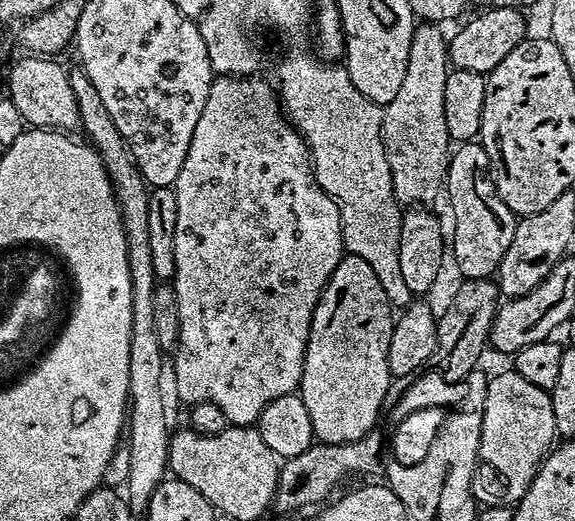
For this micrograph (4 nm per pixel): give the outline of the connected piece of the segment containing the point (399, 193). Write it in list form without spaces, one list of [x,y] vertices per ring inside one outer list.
[[[408,61],[404,83],[396,91],[396,99],[384,106],[382,114],[382,142],[386,145],[386,155],[390,164],[392,187],[395,199],[406,207],[419,203],[430,203],[437,193],[443,192],[446,183],[446,169],[450,165],[452,142],[448,133],[448,123],[444,117],[444,87],[438,73],[414,73],[414,65],[419,61]]]

